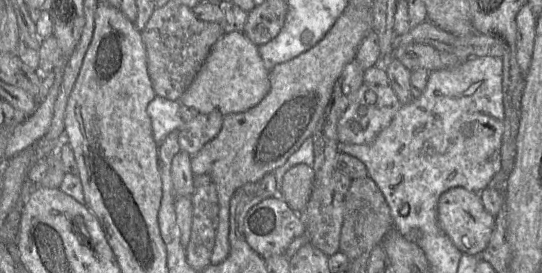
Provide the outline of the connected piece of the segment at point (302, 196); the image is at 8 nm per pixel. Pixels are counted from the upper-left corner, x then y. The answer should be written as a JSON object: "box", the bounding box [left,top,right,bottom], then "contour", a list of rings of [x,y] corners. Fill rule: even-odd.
{"box":[278,164,313,214],"contour":[[[297,164],[284,174],[278,194],[293,211],[299,214],[309,201],[313,184],[313,167]]]}

